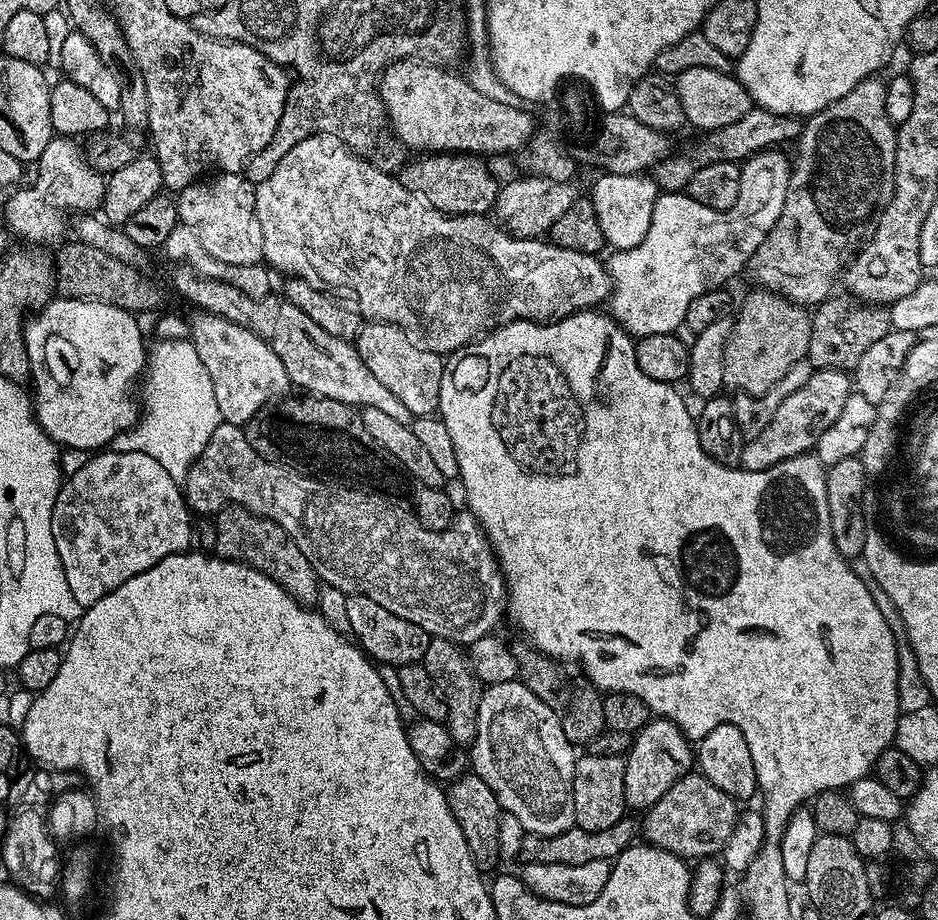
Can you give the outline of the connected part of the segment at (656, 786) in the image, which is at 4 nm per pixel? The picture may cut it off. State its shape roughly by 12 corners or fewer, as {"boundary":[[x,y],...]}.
{"boundary":[[659,718],[631,737],[625,805],[647,810],[694,768],[694,748]]}

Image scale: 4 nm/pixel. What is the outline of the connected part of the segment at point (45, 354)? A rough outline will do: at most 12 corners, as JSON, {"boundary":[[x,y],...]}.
{"boundary":[[52,298],[25,323],[34,415],[61,449],[136,424],[133,313]]}

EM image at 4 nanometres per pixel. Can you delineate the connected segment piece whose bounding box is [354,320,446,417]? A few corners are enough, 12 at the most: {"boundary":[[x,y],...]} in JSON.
{"boundary":[[364,322],[356,353],[413,417],[440,407],[445,357]]}

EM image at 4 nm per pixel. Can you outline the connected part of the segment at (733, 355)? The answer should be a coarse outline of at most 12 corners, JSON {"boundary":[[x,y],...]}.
{"boundary":[[752,290],[732,320],[724,388],[766,394],[807,357],[811,315]]}

